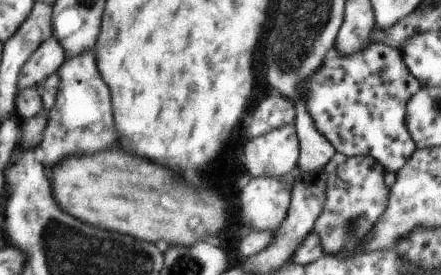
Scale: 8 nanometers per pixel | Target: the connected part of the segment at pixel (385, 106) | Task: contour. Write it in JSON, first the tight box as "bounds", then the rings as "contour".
{"bounds":[304,42,420,173],"contour":[[[373,42],[365,50],[347,58],[339,57],[335,49],[331,49],[327,53],[323,67],[317,71],[315,79],[307,85],[307,99],[304,100],[315,128],[327,139],[335,152],[346,157],[370,156],[385,167],[385,173],[397,173],[416,151],[416,146],[405,126],[405,115],[408,100],[416,95],[420,88],[419,81],[402,63],[397,48]]]}

